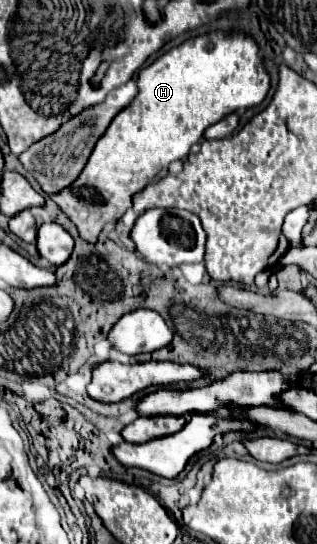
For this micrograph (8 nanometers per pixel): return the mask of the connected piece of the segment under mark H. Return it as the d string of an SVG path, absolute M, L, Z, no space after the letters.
M213 31L187 39L179 47L173 47L161 55L155 63L141 69L139 73L139 95L131 105L115 115L105 135L97 141L83 173L65 191L51 195L51 199L61 207L61 211L77 225L79 235L95 243L105 223L117 223L123 213L131 207L131 197L141 191L159 171L167 169L173 161L181 161L189 155L191 147L201 141L203 131L221 121L225 115L237 109L249 109L259 105L269 91L269 73L259 55L259 45L251 35L239 31Z

